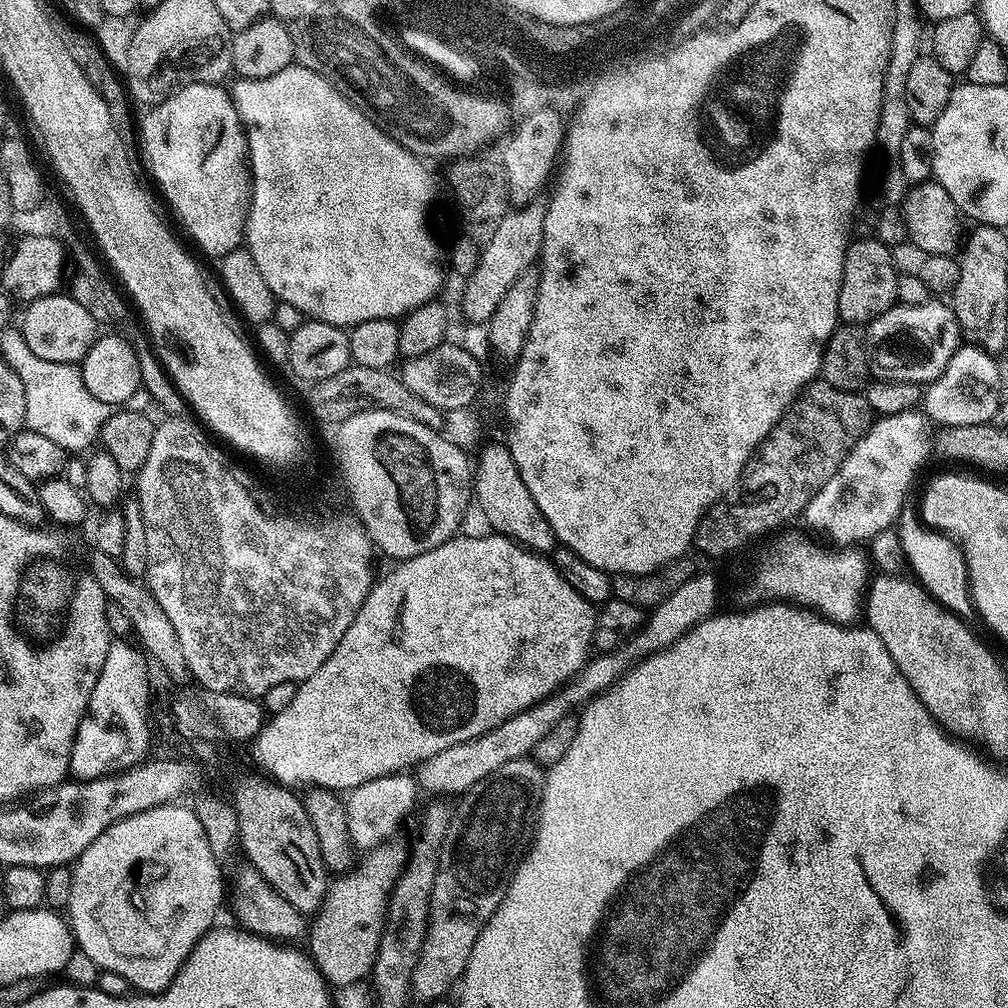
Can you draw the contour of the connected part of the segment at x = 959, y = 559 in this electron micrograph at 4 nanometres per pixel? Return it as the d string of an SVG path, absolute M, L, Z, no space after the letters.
M906 504L900 512L896 529L902 541L902 548L906 551L911 571L917 581L944 608L955 613L961 619L968 620L974 614L974 605L971 601L971 588L968 586L968 568L965 566L964 553L955 541L944 533L929 528L920 519L917 509Z

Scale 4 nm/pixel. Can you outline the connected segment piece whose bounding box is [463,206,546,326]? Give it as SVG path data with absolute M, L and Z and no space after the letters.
M520 206L511 214L503 216L491 229L492 237L480 249L478 270L464 281L464 316L472 324L487 325L489 318L498 310L498 302L514 286L522 270L533 267L540 259L544 245L544 227L546 214L543 207Z

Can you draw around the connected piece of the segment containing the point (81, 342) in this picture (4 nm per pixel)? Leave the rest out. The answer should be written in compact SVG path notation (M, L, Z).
M53 294L31 301L24 312L24 321L18 329L30 346L30 350L48 362L79 365L90 346L98 339L96 332L97 317L86 310L86 306L74 302L71 294Z

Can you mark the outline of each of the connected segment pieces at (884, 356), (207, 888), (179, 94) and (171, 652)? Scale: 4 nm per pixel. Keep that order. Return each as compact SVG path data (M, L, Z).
M897 303L866 326L864 344L868 348L868 366L878 380L914 382L927 386L946 370L950 358L962 344L962 333L956 315L947 303L909 304Z
M183 803L163 804L154 810L142 810L142 814L134 814L114 822L71 865L72 881L70 882L70 902L66 909L68 927L72 929L75 947L86 957L93 960L100 970L122 974L126 982L137 993L159 994L165 992L180 973L180 967L188 961L188 955L194 950L197 942L217 923L216 915L220 912L220 903L224 900L224 876L220 873L221 861L214 858L214 850L210 850L210 842L206 842L206 830L196 817L191 807L183 808Z
M191 84L185 88L179 88L173 96L167 96L161 104L155 105L152 112L144 120L144 125L140 128L140 140L144 143L144 156L148 159L148 168L152 171L152 176L156 179L158 187L164 191L164 196L168 199L170 207L176 211L178 219L184 223L186 231L192 235L192 240L208 256L223 258L230 254L230 250L241 247L246 240L246 225L248 222L248 206L250 203L250 168L246 163L246 133L243 124L240 123L240 115L232 101L232 93L227 87L220 84Z
M96 552L90 560L92 573L96 575L96 580L102 586L105 596L113 604L117 604L127 615L132 623L132 632L141 640L143 651L153 656L153 661L162 665L168 671L169 677L173 681L188 680L190 673L186 654L182 654L182 646L178 646L178 634L174 634L174 626L170 626L170 618L166 618L166 610L158 606L158 602L150 594L146 595L145 589L140 588L135 579L132 579L118 563L117 557L107 556L101 552Z

